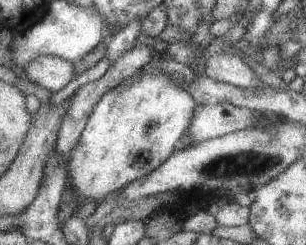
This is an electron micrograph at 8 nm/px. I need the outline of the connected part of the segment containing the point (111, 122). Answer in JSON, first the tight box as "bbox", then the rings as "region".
{"bbox":[67,69,196,205],"region":[[[142,69],[139,74],[110,89],[90,111],[80,141],[72,149],[68,159],[67,173],[74,185],[75,204],[95,202],[100,205],[112,193],[120,193],[132,181],[146,177],[163,165],[179,148],[196,108],[194,97],[166,73],[148,73],[146,69]]]}

